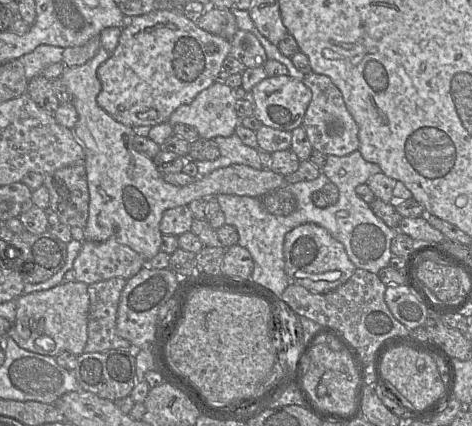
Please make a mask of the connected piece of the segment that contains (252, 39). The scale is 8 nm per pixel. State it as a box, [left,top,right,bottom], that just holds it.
[230,29,268,68]

